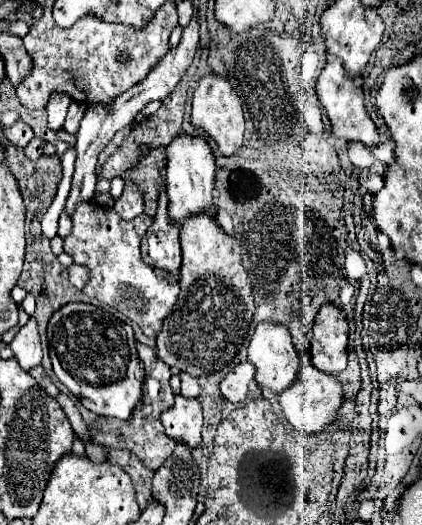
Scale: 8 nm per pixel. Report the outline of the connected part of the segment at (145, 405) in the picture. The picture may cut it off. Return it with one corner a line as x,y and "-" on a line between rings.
138,343
138,357
144,363
144,383
142,383
142,399
140,405
132,411
128,421
118,421
118,419
104,419
98,417
90,427
88,427
88,439
98,443
100,447
110,447
110,449
124,449
130,453
136,453
136,457
152,471
156,471
168,455
172,455
176,441
166,437
162,423
160,423
160,413
170,409
174,405
174,395
170,389
170,367
164,361
158,361
154,357
154,349

